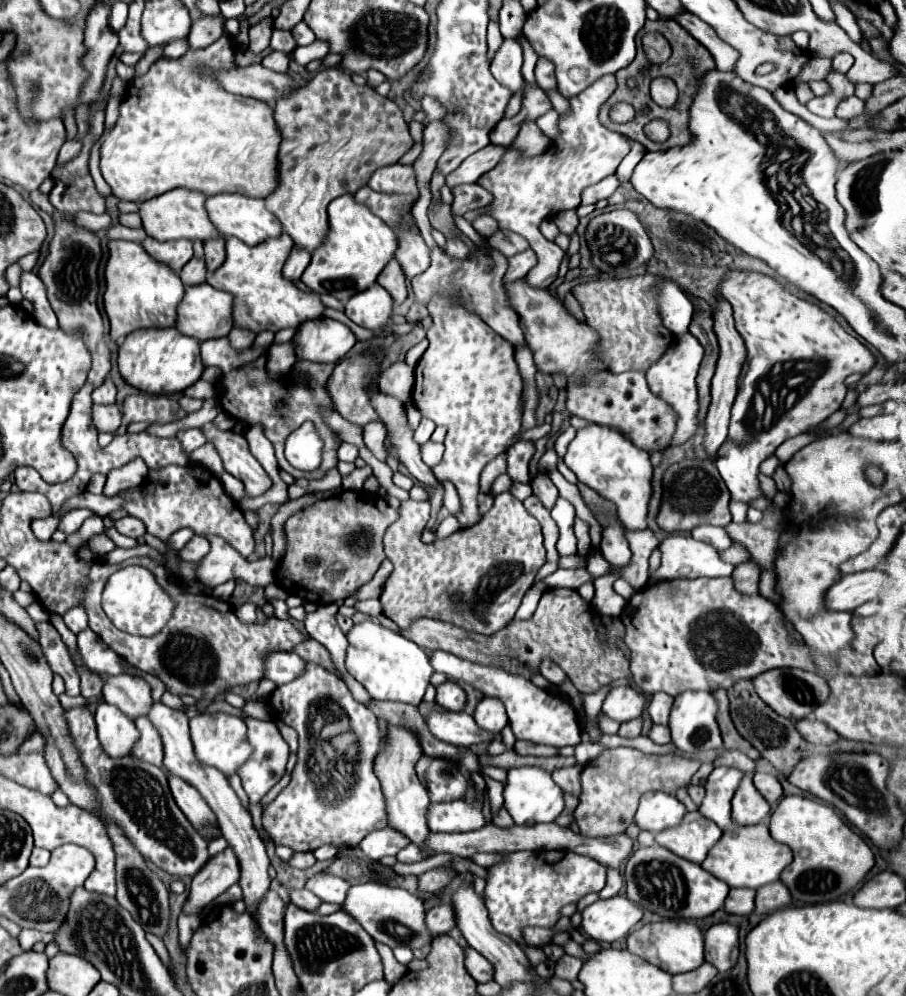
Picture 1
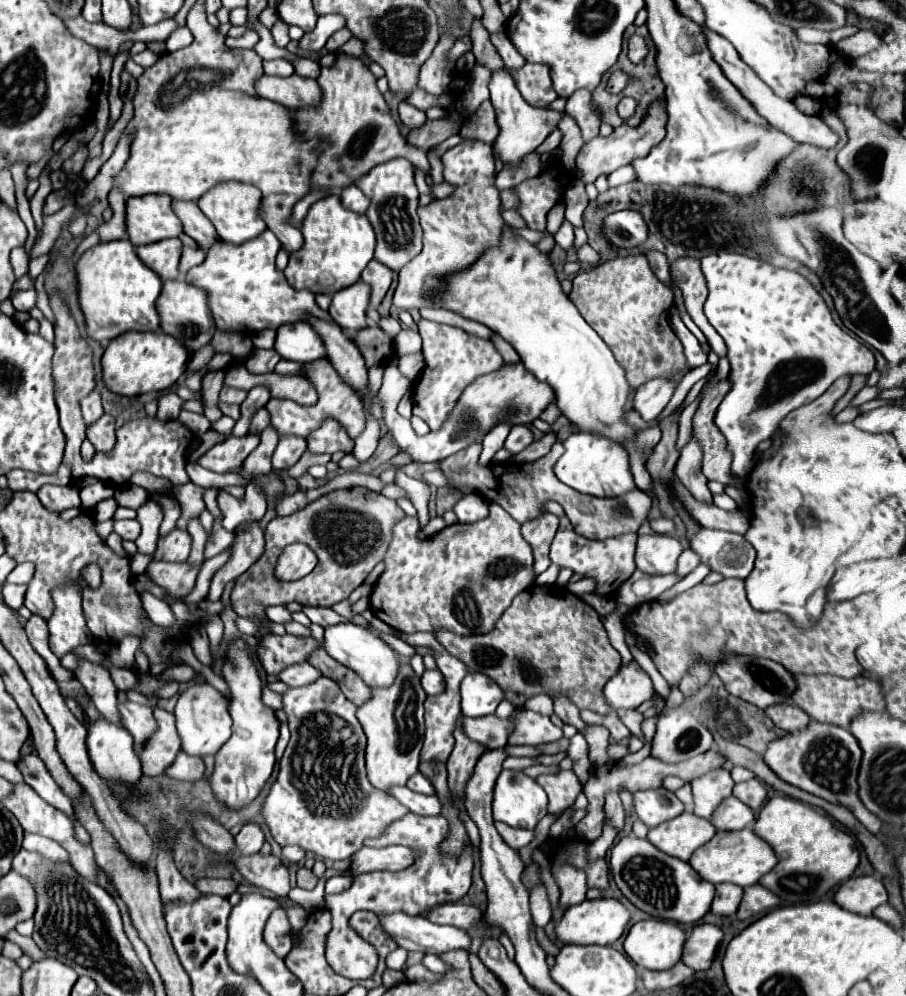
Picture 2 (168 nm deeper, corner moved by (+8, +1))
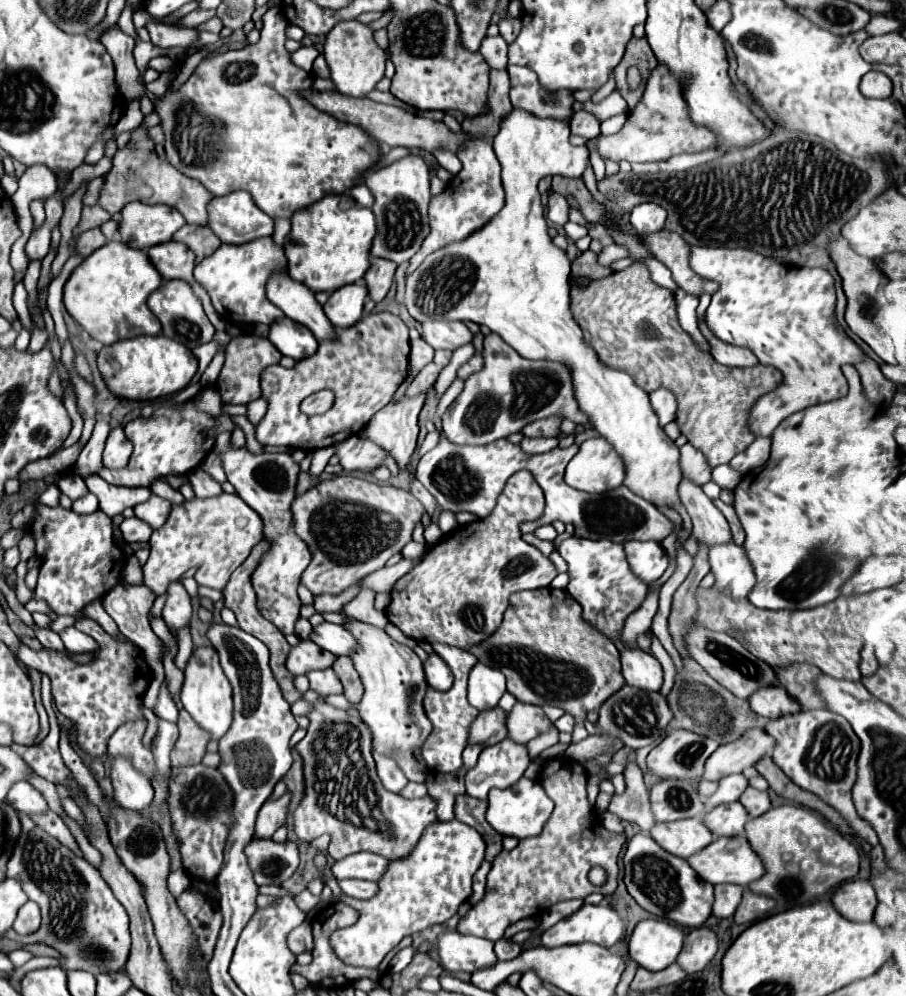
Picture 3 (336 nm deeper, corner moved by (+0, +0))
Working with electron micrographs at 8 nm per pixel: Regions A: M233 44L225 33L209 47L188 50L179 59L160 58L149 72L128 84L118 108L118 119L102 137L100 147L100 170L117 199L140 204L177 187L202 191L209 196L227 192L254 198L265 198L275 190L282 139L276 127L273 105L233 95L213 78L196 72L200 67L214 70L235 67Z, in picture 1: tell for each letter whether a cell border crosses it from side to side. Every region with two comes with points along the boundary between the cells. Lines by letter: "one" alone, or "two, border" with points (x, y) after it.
A: one

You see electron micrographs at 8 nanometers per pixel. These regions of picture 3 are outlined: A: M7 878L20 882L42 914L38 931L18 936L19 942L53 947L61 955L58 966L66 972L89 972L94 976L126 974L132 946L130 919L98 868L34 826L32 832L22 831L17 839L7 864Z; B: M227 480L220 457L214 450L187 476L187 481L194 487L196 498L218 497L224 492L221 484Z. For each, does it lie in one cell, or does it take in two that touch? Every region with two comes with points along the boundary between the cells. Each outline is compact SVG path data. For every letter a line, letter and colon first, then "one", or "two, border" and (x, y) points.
A: one
B: two, border (199, 466), (210, 476), (220, 484)

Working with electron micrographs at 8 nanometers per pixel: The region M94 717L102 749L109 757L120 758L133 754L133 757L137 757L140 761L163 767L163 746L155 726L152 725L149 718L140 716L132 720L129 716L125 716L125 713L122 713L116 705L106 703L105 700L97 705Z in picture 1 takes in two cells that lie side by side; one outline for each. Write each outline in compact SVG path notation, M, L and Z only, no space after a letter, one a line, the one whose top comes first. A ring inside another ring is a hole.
M105 700L97 705L94 717L97 735L105 753L111 758L130 755L133 744L139 738L134 720Z
M146 716L137 717L134 723L137 727L139 738L133 744L131 754L140 761L163 767L163 746L155 726Z

